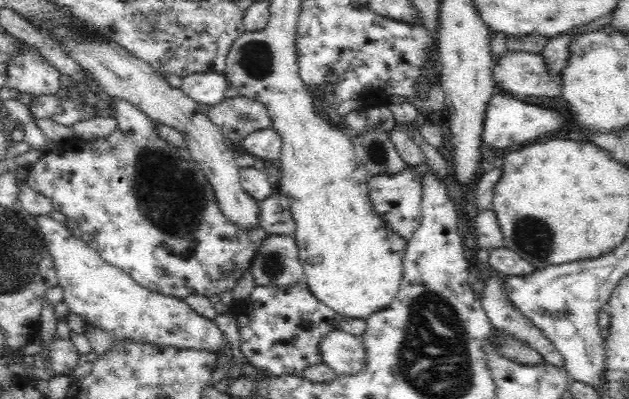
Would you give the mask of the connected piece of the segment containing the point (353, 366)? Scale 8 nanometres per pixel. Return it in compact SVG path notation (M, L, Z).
M331 330L321 340L319 351L324 363L339 376L354 376L365 367L362 340L343 330Z

